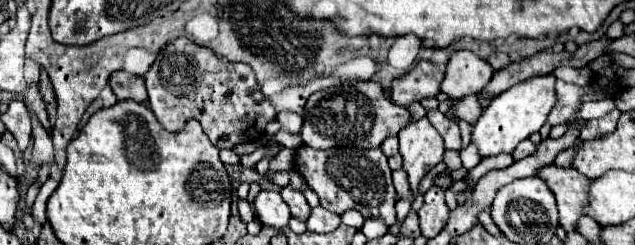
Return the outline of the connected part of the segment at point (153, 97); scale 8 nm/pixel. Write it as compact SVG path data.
M184 36L160 50L144 80L150 110L166 130L180 132L194 118L218 150L258 140L266 124L276 118L276 110L262 94L250 66L218 58L210 48Z

